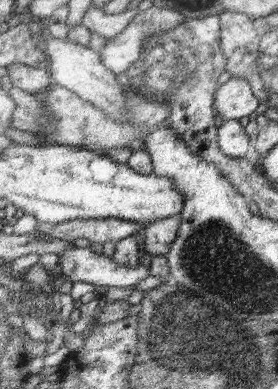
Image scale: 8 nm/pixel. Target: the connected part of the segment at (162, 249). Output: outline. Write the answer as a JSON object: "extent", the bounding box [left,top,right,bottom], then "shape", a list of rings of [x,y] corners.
{"extent":[144,215,181,255],"shape":[[[181,215],[148,223],[144,229],[144,248],[147,254],[166,255],[174,240],[177,239],[181,226]]]}

